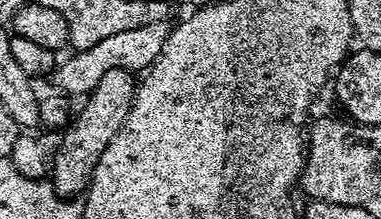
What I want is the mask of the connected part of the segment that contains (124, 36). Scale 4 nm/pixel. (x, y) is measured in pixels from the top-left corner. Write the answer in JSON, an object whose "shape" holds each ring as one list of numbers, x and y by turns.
{"shape":[[168,20,156,21,155,23,147,23,143,27,135,27,131,31,119,31,119,35,111,35,108,39,103,39,103,43,95,43,95,47,87,47,86,49,74,52,74,57,69,57,60,62,57,68,51,74,51,81,58,85,56,87,62,94,72,95,71,93,82,93,88,95,93,92,93,88,99,83,99,79,103,79,103,75,107,75,107,71,115,71,116,69,126,69,128,73,136,74,137,69,140,71,148,70,149,66,156,61,157,56,163,51,163,45,167,43,171,25]]}

